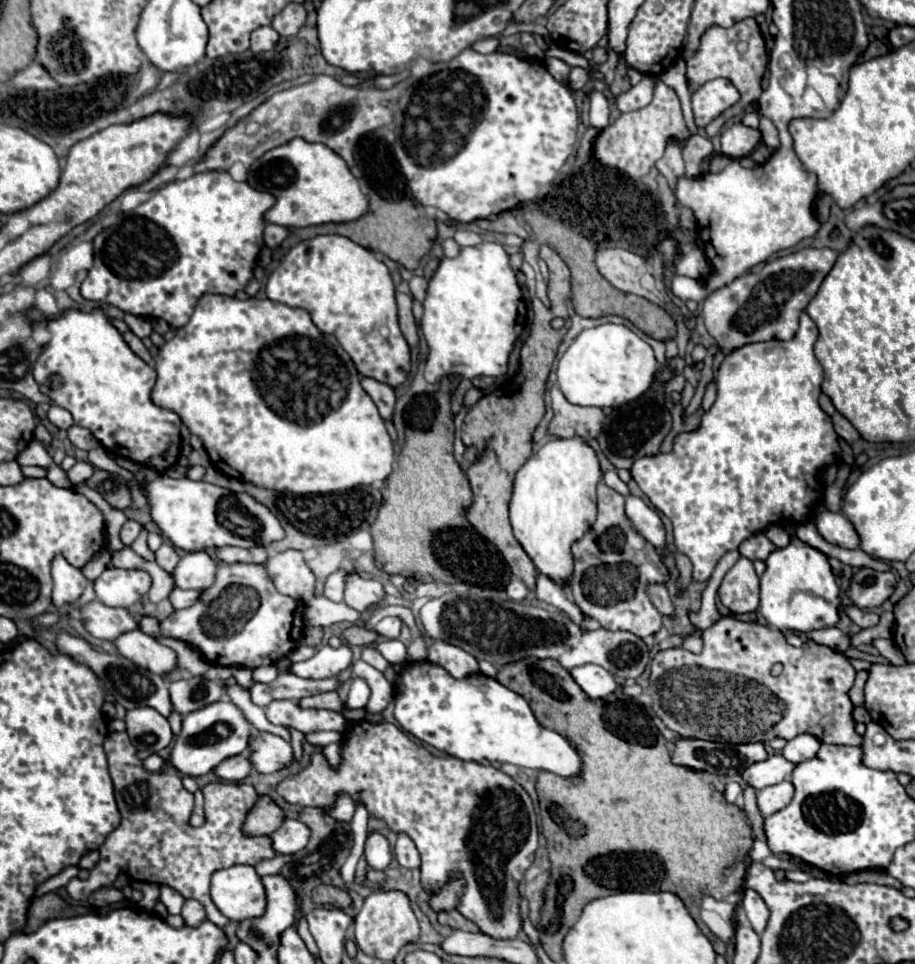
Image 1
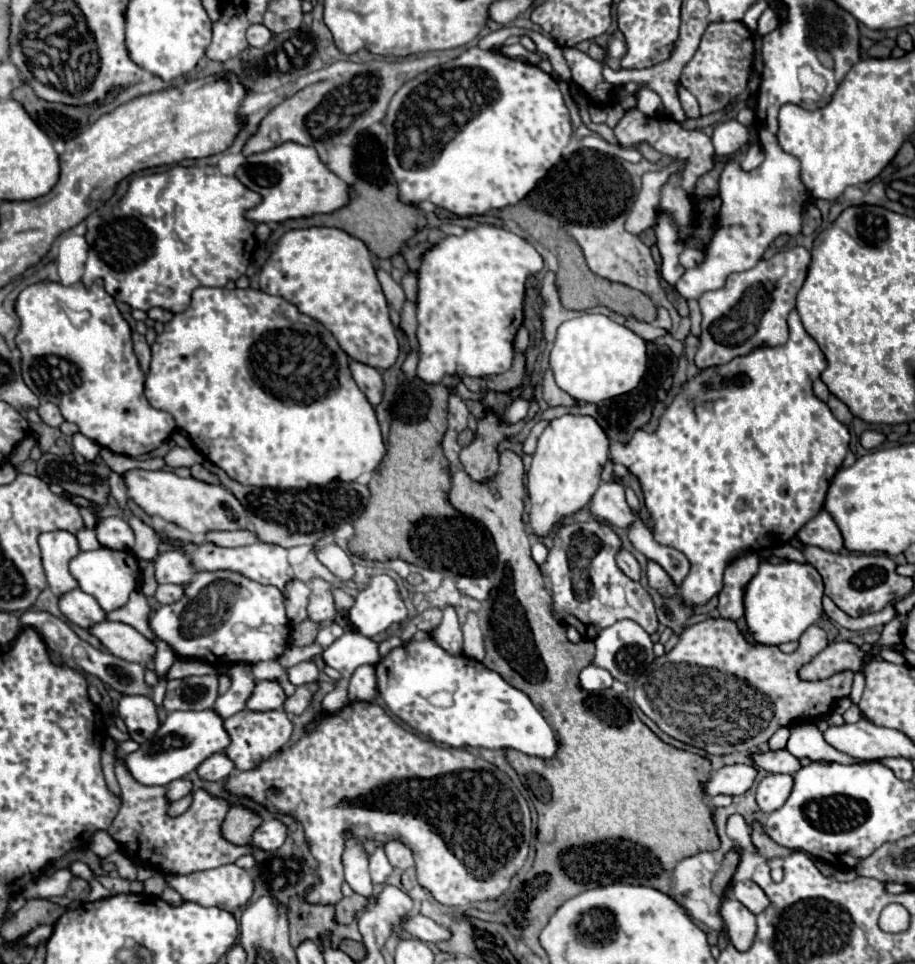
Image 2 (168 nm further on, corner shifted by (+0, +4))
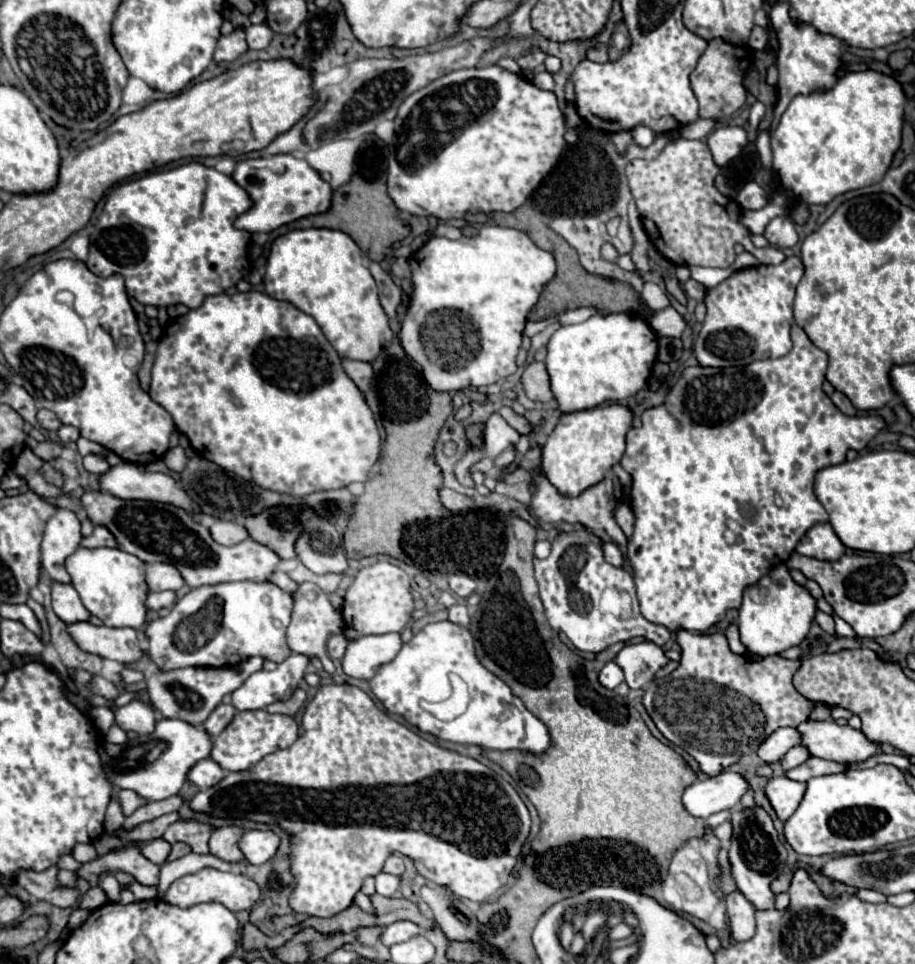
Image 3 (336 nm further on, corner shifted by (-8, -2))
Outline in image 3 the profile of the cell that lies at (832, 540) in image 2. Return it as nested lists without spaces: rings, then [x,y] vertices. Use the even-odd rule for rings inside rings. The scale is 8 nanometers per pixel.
[[[815,524],[795,548],[803,556],[819,560],[839,560],[845,554],[843,542],[837,538],[835,530],[829,524]]]

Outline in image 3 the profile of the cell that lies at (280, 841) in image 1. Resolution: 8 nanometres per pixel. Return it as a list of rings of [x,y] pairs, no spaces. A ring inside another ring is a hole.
[[[249,830],[239,840],[239,848],[251,864],[265,864],[275,856],[281,838],[273,830]]]

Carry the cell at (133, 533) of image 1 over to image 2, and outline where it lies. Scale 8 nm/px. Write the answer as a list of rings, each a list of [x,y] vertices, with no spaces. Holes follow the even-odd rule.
[[[99,518],[95,534],[101,546],[113,550],[131,550],[135,544],[135,534],[123,518]]]

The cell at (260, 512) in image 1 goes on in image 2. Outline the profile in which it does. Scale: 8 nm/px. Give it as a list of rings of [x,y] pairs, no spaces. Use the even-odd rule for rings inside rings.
[[[129,470],[121,478],[127,496],[149,516],[161,516],[163,520],[175,522],[193,534],[251,528],[241,502],[225,486],[207,486],[195,478],[179,478],[169,470]]]

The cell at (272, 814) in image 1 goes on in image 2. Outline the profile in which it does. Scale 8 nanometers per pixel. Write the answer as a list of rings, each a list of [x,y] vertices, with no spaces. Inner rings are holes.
[[[233,806],[229,808],[223,824],[221,824],[221,836],[237,846],[245,846],[251,840],[251,834],[259,826],[261,818],[253,812],[249,812],[243,806]]]

